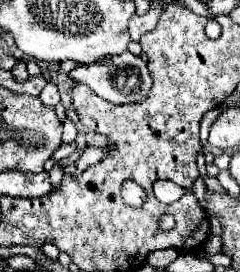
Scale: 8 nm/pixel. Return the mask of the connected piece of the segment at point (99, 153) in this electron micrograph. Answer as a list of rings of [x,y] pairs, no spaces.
[[[85,147],[81,159],[69,167],[65,167],[65,173],[71,173],[71,175],[79,175],[83,173],[87,167],[103,161],[107,157],[107,153],[111,153],[111,147]]]

